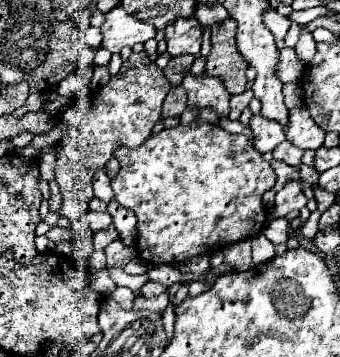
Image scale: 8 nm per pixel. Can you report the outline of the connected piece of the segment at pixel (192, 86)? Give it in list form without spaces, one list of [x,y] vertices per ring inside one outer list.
[[[186,73],[182,79],[182,87],[188,93],[188,107],[198,105],[198,107],[212,107],[220,117],[228,115],[228,91],[224,87],[224,83],[218,77],[208,77],[208,75],[198,75],[194,77],[192,73]]]

